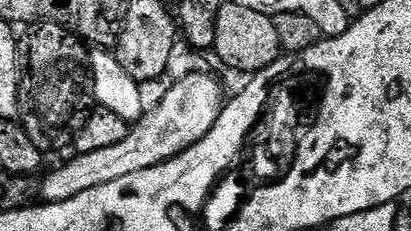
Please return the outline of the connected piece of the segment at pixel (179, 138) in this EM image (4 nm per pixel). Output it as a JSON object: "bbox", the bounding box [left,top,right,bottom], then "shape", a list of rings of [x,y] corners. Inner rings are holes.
{"bbox":[40,73,226,201],"shape":[[[194,73],[173,83],[160,106],[145,113],[131,127],[128,137],[120,140],[120,144],[112,148],[99,148],[97,152],[75,153],[74,159],[56,167],[43,180],[42,186],[40,182],[41,201],[72,200],[72,196],[80,196],[80,192],[88,192],[88,188],[100,188],[100,184],[112,184],[112,180],[120,180],[123,176],[132,176],[133,172],[159,166],[195,146],[215,126],[226,103],[226,95],[219,82],[212,77],[209,73]]]}

